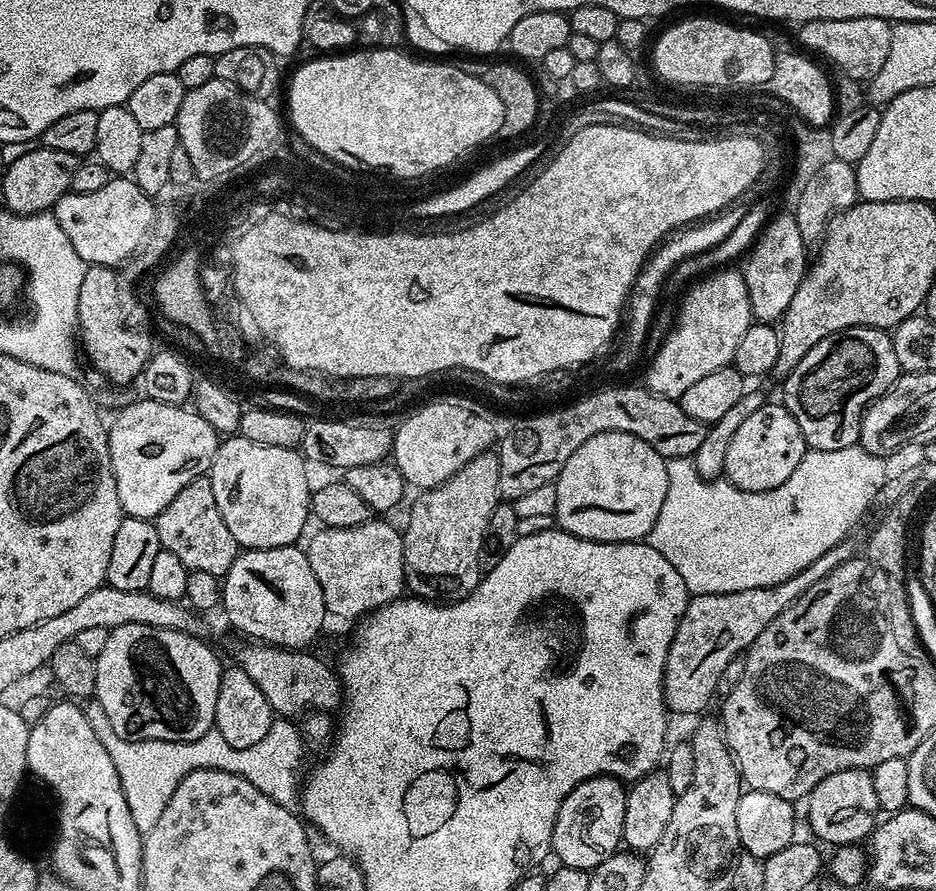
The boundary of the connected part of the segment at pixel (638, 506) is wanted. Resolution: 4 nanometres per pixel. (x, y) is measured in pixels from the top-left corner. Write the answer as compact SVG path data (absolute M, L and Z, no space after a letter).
M625 432L594 434L594 438L586 438L586 442L582 442L582 446L574 450L574 454L570 454L566 466L562 466L554 481L557 492L555 523L563 531L578 538L603 544L643 541L658 518L658 510L662 510L662 502L666 502L667 481L668 466L665 457L658 455L646 442L642 442L642 438L634 438L634 434Z

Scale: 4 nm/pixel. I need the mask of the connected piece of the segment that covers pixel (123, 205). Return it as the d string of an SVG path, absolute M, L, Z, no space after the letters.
M109 178L106 186L94 194L69 190L56 203L54 215L58 226L70 238L84 263L120 266L132 260L152 231L157 216L153 197L147 196L131 178Z

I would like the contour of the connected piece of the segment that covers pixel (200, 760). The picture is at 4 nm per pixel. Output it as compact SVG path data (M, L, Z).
M95 702L86 708L90 726L94 726L94 734L98 734L98 742L106 746L106 754L110 754L110 762L114 762L114 770L118 770L118 778L122 782L122 794L126 794L126 806L130 806L130 814L134 814L134 826L143 834L154 830L162 810L166 810L166 802L174 798L174 790L190 774L199 768L226 770L230 774L238 774L246 778L262 794L278 802L283 808L292 808L302 792L302 772L300 763L306 755L306 747L300 735L300 729L291 719L273 719L270 730L262 742L254 742L249 748L235 748L222 738L215 730L202 734L202 738L194 738L190 742L170 742L169 740L127 740L118 738L110 726L110 718L106 718L106 710Z

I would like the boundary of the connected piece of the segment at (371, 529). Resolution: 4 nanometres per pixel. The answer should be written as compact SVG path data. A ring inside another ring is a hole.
M370 518L365 524L349 528L321 527L320 533L306 544L314 578L322 586L324 601L333 617L345 616L355 621L405 595L404 537L399 527L384 520L387 519Z

